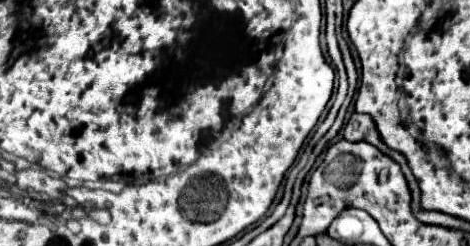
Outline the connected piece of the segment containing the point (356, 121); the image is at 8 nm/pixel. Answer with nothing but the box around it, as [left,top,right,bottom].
[343,113,387,149]

